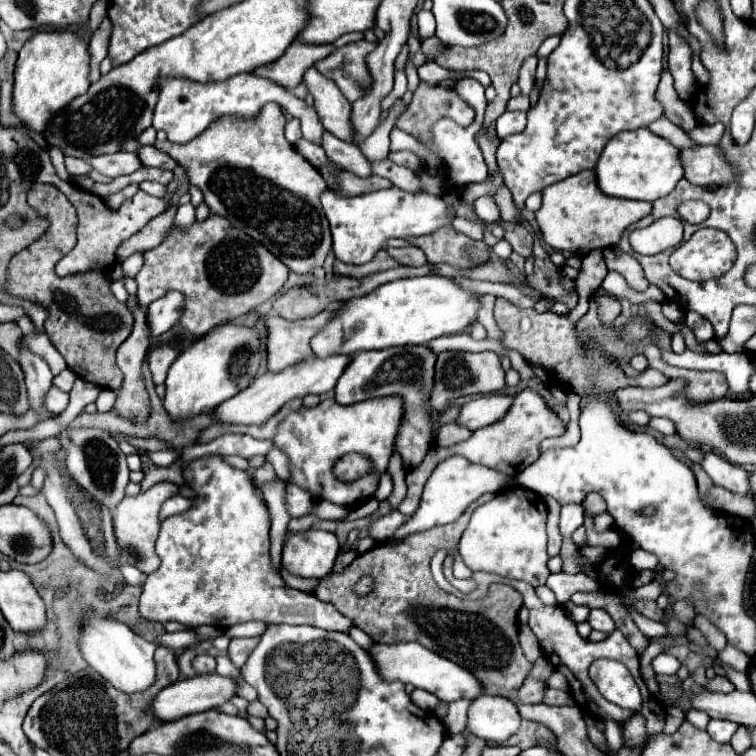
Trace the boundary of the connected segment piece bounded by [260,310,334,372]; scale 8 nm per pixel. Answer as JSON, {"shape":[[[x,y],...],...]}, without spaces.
{"shape":[[[324,310],[322,314],[306,320],[284,320],[274,314],[260,316],[268,330],[266,338],[266,354],[268,354],[268,370],[280,372],[308,356],[312,356],[312,348],[308,346],[310,338],[322,330],[332,318],[334,310]]]}

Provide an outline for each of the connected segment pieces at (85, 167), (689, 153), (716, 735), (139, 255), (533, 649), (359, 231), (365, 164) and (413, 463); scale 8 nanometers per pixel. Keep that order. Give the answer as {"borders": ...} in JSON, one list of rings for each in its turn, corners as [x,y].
{"borders":[[[[66,158],[66,168],[68,168],[70,176],[82,176],[82,174],[88,174],[92,170],[92,166],[80,158]]],[[[696,146],[692,150],[680,150],[680,160],[684,164],[684,178],[696,186],[728,186],[734,180],[732,164],[724,158],[724,150],[718,146]]],[[[710,720],[708,722],[708,734],[716,740],[716,742],[730,742],[730,738],[734,736],[734,732],[738,730],[736,722],[728,722],[728,720]]],[[[138,250],[138,252],[134,252],[130,258],[126,258],[126,260],[122,262],[124,276],[136,276],[138,270],[142,268],[142,264],[144,264],[144,252]]],[[[522,624],[522,628],[520,628],[520,646],[522,646],[522,650],[530,662],[544,656],[540,650],[540,644],[536,642],[536,636],[532,634],[532,630],[526,624]]],[[[390,186],[384,190],[376,190],[372,194],[360,194],[352,198],[340,198],[326,190],[322,194],[322,206],[332,230],[332,250],[338,260],[348,264],[366,264],[374,258],[374,254],[386,246],[388,238],[408,238],[434,234],[438,228],[452,222],[448,216],[448,206],[442,198],[434,194],[412,194],[400,190],[398,186]]],[[[324,132],[324,144],[322,146],[324,146],[326,156],[332,162],[340,164],[344,170],[348,170],[352,174],[358,174],[362,178],[366,178],[366,176],[372,174],[370,162],[366,160],[366,156],[360,152],[358,146],[342,142],[340,138],[336,138],[336,136],[328,134],[328,132]]],[[[392,346],[384,350],[358,352],[352,356],[350,366],[344,370],[334,388],[336,402],[340,404],[354,404],[380,396],[402,396],[404,416],[396,436],[396,450],[402,456],[406,472],[416,468],[424,460],[424,454],[428,454],[434,446],[434,420],[428,406],[434,386],[434,364],[436,354],[428,346]]]]}

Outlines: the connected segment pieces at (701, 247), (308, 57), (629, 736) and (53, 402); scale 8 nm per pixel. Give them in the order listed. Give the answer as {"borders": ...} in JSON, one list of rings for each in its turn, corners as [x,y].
{"borders":[[[[700,228],[670,256],[670,266],[686,280],[704,282],[720,278],[736,262],[736,248],[728,234],[716,228]]],[[[296,40],[290,44],[282,58],[262,68],[256,68],[254,74],[270,78],[284,88],[296,88],[302,80],[302,74],[316,62],[324,60],[332,50],[334,44],[306,44]]],[[[634,714],[624,726],[622,726],[622,736],[626,746],[640,746],[646,742],[646,730],[644,730],[644,718],[640,714]]],[[[50,386],[48,394],[44,396],[44,406],[48,406],[50,412],[60,414],[60,412],[68,406],[68,394],[62,392],[62,390],[56,388],[56,386]]]]}

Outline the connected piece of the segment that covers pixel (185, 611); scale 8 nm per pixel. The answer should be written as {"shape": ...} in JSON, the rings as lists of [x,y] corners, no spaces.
{"shape":[[[204,456],[192,460],[184,468],[186,484],[196,492],[192,508],[188,512],[170,516],[162,522],[160,536],[156,540],[156,552],[162,558],[160,568],[148,576],[144,592],[140,596],[140,616],[154,622],[176,620],[194,630],[202,624],[216,628],[230,628],[248,620],[260,620],[264,624],[290,624],[290,626],[314,626],[322,630],[348,632],[354,622],[342,616],[332,604],[318,600],[312,592],[300,592],[290,588],[270,560],[270,512],[264,502],[254,494],[252,478],[248,472],[232,468],[220,456]]]}

